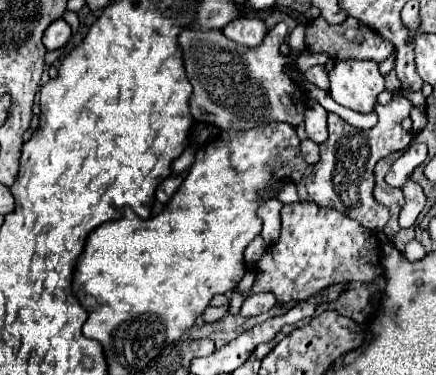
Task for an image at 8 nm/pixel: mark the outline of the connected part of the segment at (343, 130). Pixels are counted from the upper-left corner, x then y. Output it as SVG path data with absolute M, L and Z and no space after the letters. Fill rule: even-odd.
M392 97L388 105L376 105L378 123L376 127L364 131L348 125L334 113L328 113L328 131L330 137L326 143L320 145L320 161L312 167L312 173L306 177L306 189L310 201L320 207L330 207L340 211L342 215L358 221L370 231L380 233L390 217L390 209L380 205L372 191L374 191L374 165L382 157L390 155L392 151L406 149L412 141L412 133L400 127L400 121L410 115L412 103L404 97Z

